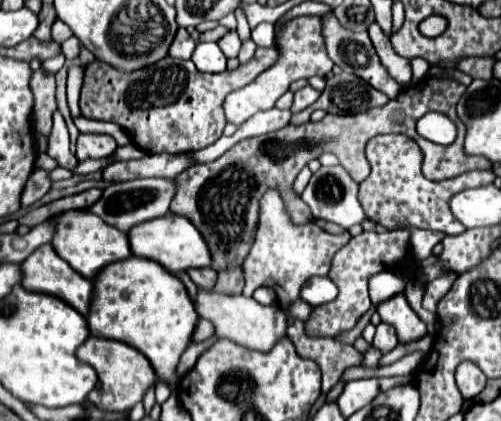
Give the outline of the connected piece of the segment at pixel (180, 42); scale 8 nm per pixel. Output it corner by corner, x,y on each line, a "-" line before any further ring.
178,28
176,32
176,38
172,42
172,48
170,48
170,56
172,58
180,58
180,60
190,60
192,52
196,48
196,40
188,34
186,28

